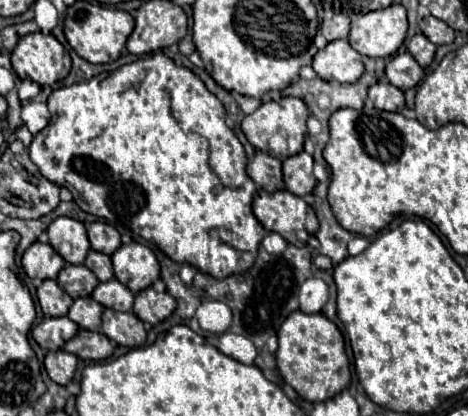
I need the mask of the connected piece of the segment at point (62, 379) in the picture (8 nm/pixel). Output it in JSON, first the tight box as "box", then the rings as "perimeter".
{"box":[44,349,78,385],"perimeter":[[[62,349],[60,351],[48,351],[44,357],[46,373],[58,385],[66,385],[72,381],[74,371],[76,371],[76,363],[78,363],[78,357],[74,357],[72,353],[66,353]]]}

